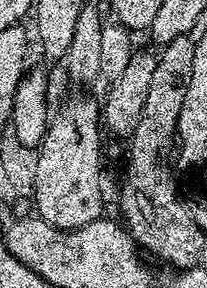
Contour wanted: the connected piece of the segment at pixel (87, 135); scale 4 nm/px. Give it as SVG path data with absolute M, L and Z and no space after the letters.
M91 96L76 100L64 99L58 111L50 117L47 132L37 145L37 166L33 189L34 211L55 228L80 228L100 219L103 212L103 170L99 166L99 132L101 136L101 104Z

